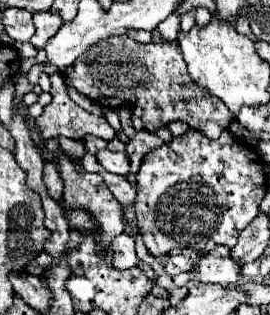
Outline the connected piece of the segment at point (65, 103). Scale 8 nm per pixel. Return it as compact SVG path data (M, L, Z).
M61 72L51 74L51 104L47 104L35 124L43 140L65 136L71 140L83 140L85 136L97 136L103 140L113 140L115 130L109 126L105 116L95 116L77 106L69 94Z

